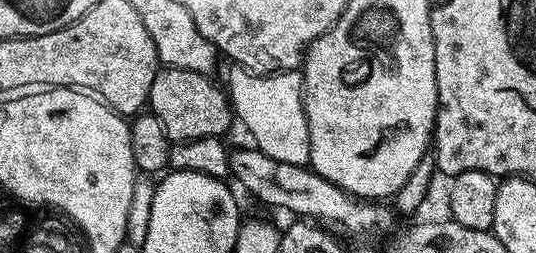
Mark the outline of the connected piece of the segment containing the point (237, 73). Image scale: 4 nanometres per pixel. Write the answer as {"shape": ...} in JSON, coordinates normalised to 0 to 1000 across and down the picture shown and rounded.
{"shape":[[[429,261],[427,403],[446,486],[465,514],[470,561],[498,621],[535,636],[543,652],[569,652],[576,636],[573,462],[562,379],[562,289],[521,281],[513,296],[474,296],[455,265]]]}

